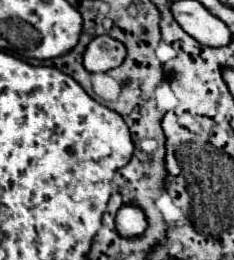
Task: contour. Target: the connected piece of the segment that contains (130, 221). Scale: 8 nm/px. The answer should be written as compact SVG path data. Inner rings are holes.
M124 204L124 206L118 208L114 224L116 224L118 236L122 236L122 238L138 238L138 236L142 236L146 232L148 218L146 218L146 214L144 214L144 210L140 206Z

